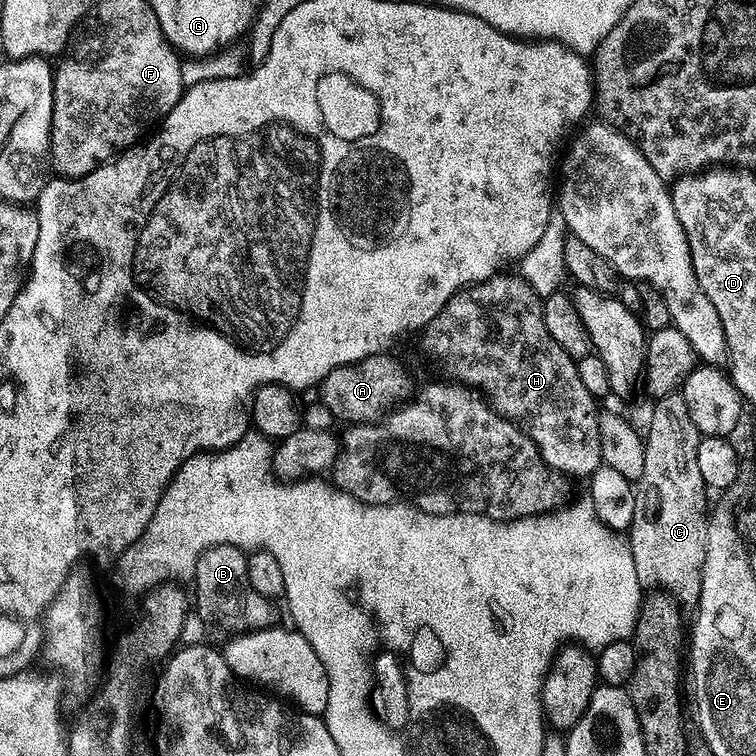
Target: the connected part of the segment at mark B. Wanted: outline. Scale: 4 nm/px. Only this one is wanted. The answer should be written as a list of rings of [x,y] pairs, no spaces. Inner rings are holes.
[[[229,544],[205,548],[203,554],[196,557],[194,612],[210,627],[217,628],[220,632],[229,632],[228,636],[232,638],[243,636],[246,632],[273,627],[277,623],[277,605],[262,598],[262,594],[258,594],[258,590],[250,586],[250,578],[246,574],[247,565],[245,549]]]

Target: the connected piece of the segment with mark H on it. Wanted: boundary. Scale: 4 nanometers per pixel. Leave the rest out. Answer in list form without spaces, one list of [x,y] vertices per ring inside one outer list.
[[[497,274],[490,277],[489,280],[480,280],[478,283],[470,284],[454,293],[446,302],[446,306],[442,306],[440,313],[422,329],[422,335],[419,337],[419,339],[421,338],[420,344],[424,347],[425,354],[448,375],[445,377],[449,381],[468,385],[469,388],[479,392],[499,416],[505,416],[513,424],[519,424],[527,432],[528,437],[534,441],[536,449],[540,452],[541,458],[548,464],[549,469],[556,471],[557,468],[558,471],[565,472],[568,476],[591,477],[593,470],[599,468],[602,463],[600,459],[600,417],[598,407],[596,408],[597,397],[592,396],[590,390],[586,390],[586,385],[582,382],[582,374],[578,372],[577,361],[552,337],[550,330],[546,328],[542,297],[524,280],[523,276],[519,274],[508,275]]]

